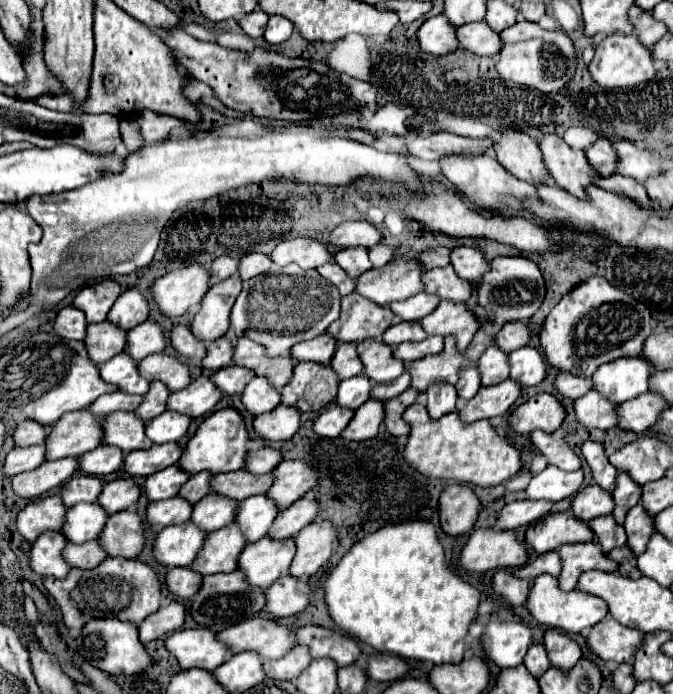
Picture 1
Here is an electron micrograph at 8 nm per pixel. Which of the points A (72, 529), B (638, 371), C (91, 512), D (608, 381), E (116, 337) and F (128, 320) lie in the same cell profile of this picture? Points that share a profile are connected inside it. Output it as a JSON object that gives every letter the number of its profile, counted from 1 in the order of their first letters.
{"A":1,"B":2,"C":1,"D":2,"E":3,"F":4}

